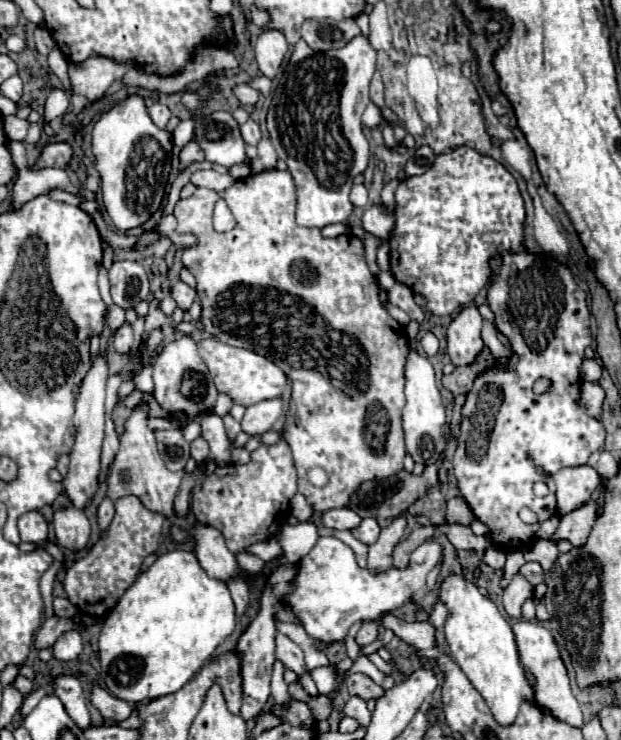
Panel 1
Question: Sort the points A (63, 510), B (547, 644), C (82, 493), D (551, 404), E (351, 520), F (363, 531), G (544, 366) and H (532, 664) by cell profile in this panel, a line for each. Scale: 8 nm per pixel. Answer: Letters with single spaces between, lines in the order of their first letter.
A
B H
C
D G
E
F

